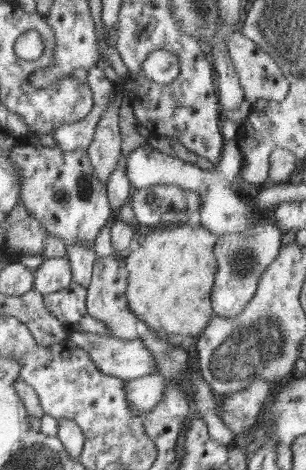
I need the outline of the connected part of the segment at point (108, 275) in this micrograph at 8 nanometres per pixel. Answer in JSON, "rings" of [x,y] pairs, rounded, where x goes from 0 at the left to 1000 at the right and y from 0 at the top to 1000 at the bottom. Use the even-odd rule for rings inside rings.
{"rings":[[[350,543],[324,547],[304,577],[304,591],[288,611],[284,657],[314,679],[330,679],[350,687],[363,700],[363,713],[392,721],[441,723],[451,721],[451,677],[425,660],[425,645],[415,632],[422,587],[395,585],[392,560],[379,543]]]}

